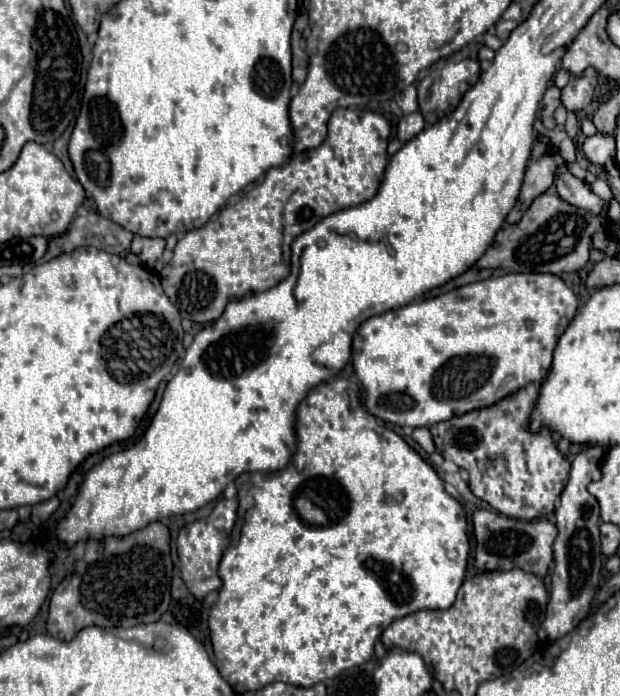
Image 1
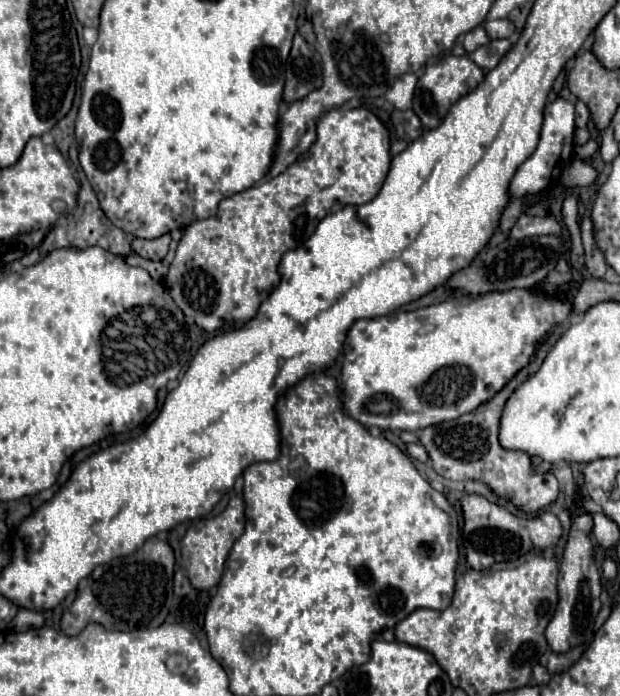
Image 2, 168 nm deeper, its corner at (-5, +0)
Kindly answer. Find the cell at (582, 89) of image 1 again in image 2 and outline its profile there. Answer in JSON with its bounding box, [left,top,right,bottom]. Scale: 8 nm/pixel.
[576,100,590,128]

